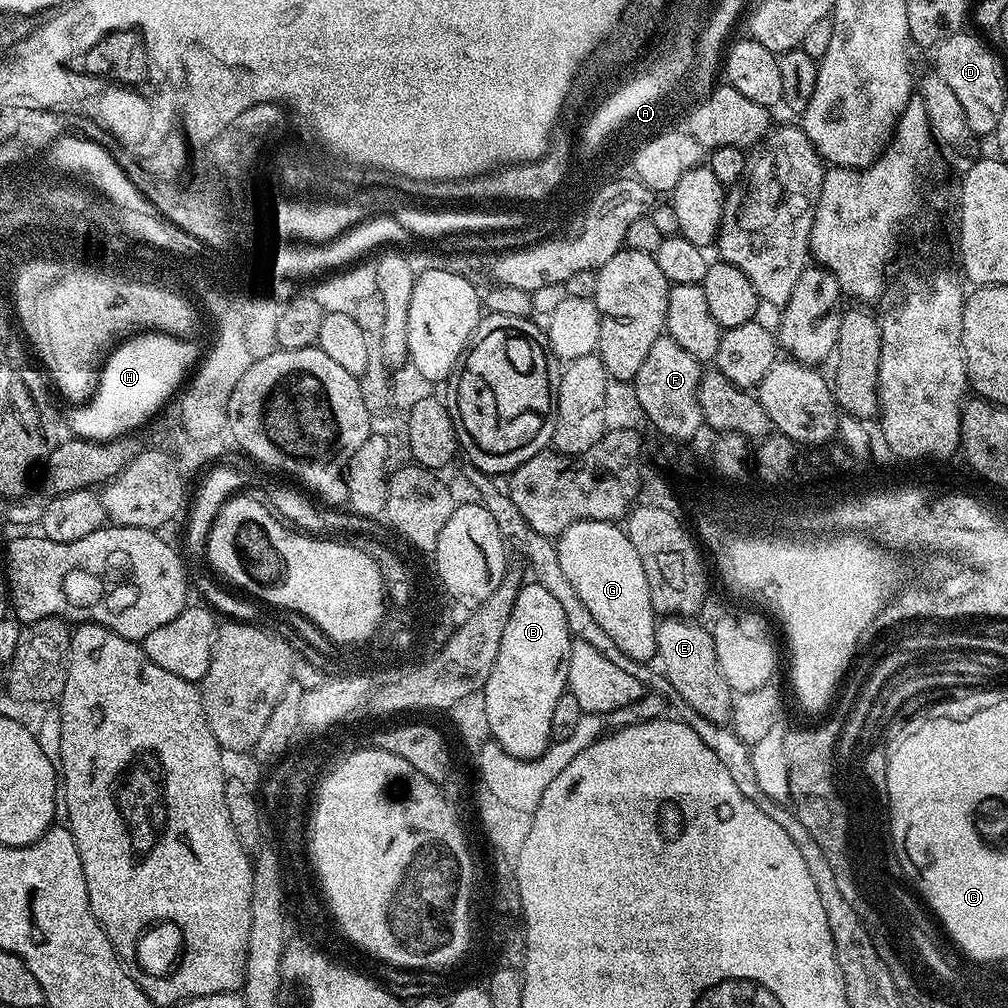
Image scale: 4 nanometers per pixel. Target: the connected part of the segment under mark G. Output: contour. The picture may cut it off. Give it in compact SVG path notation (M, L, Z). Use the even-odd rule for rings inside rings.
M583 520L560 533L555 545L563 573L598 625L613 638L614 646L635 660L653 659L658 617L652 610L642 558L638 558L638 550L634 550L634 542L630 542L627 531L610 520Z

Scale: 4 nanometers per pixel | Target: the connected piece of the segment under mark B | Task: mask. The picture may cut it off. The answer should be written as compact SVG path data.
M525 583L514 602L514 610L510 610L498 658L482 689L482 720L487 731L516 760L538 758L553 741L550 718L558 698L568 687L573 639L557 599L544 586Z

